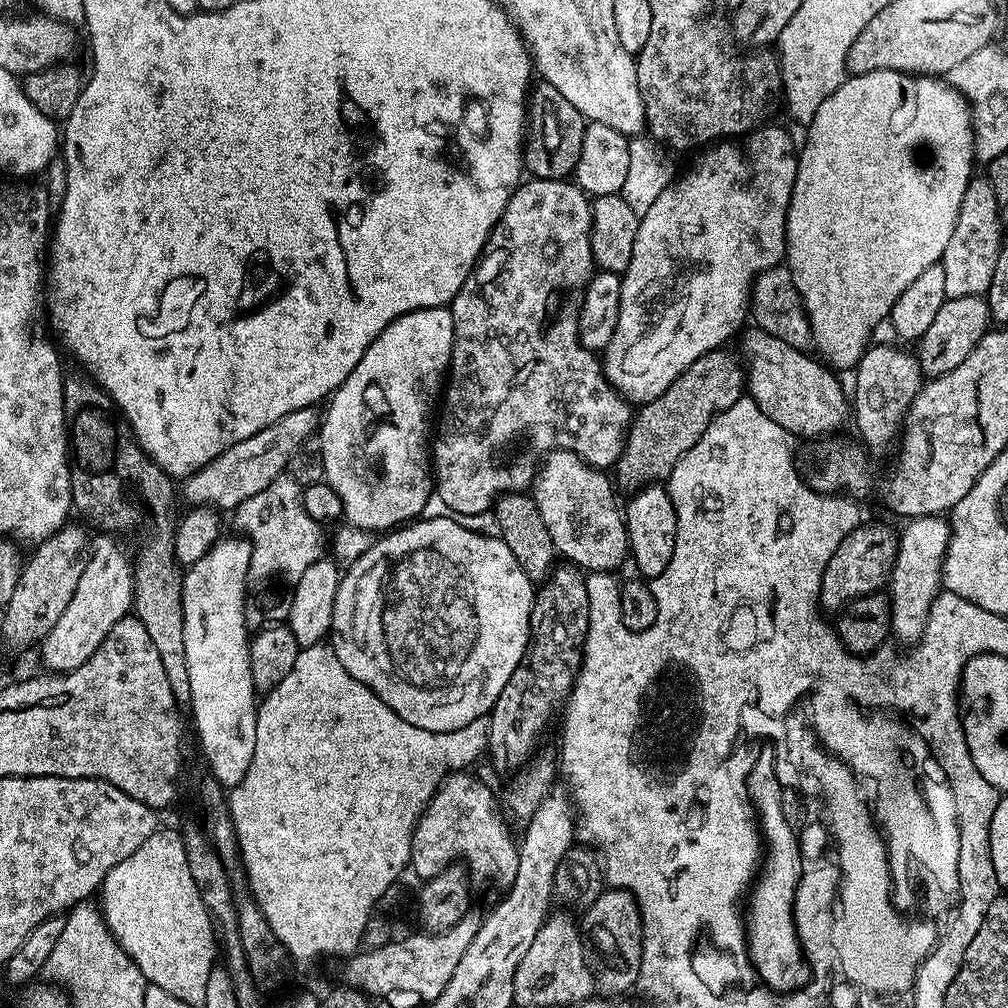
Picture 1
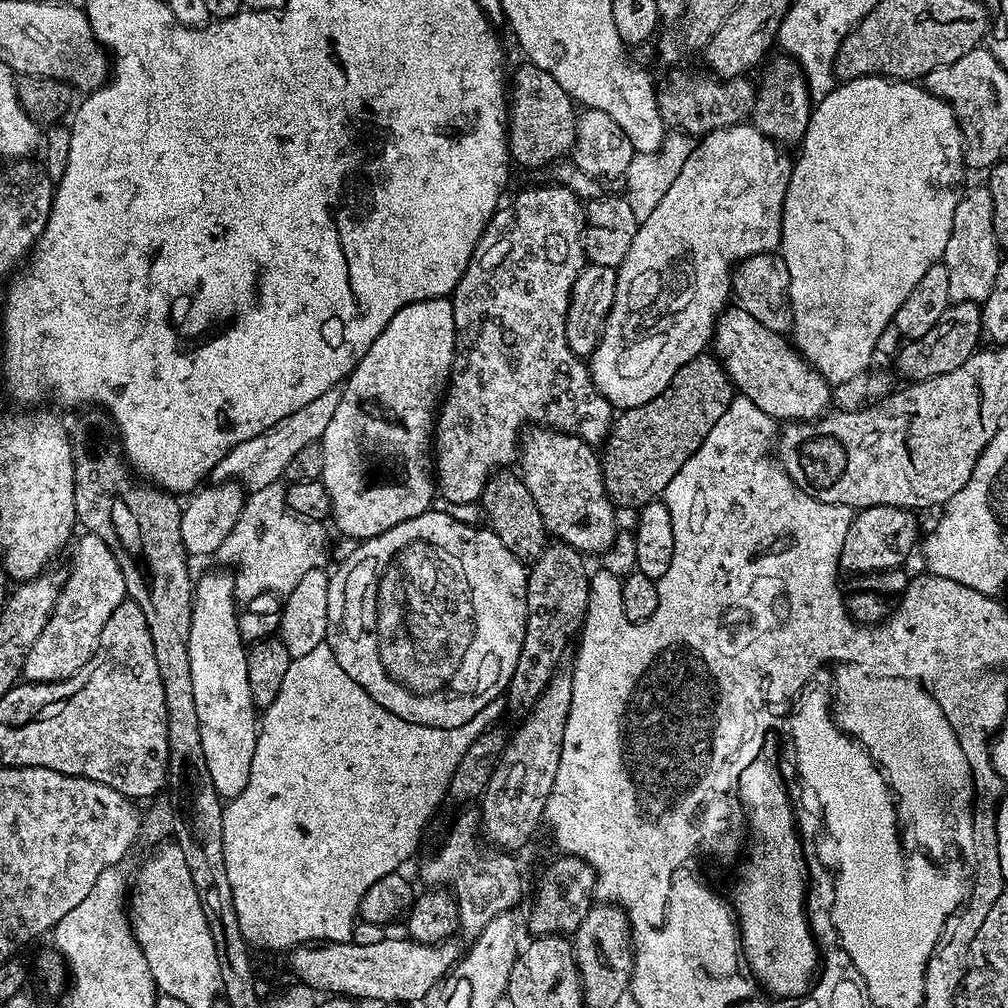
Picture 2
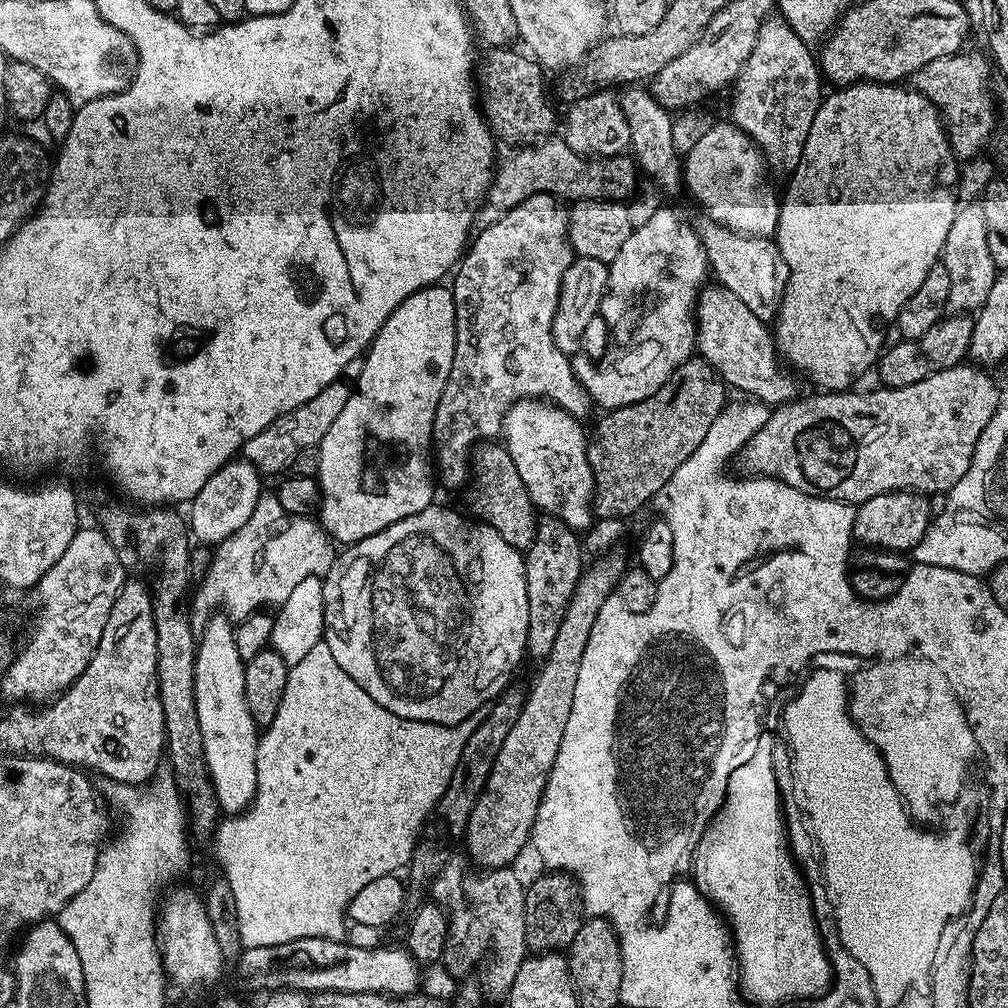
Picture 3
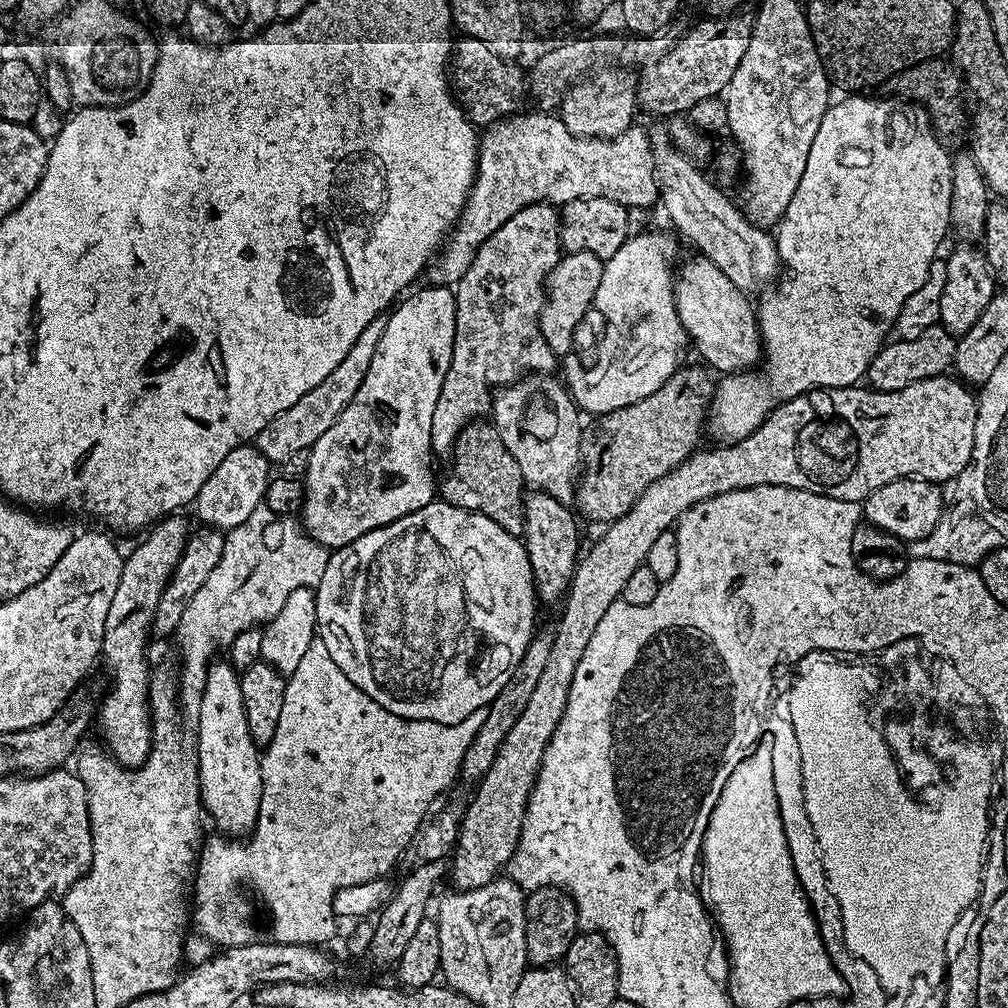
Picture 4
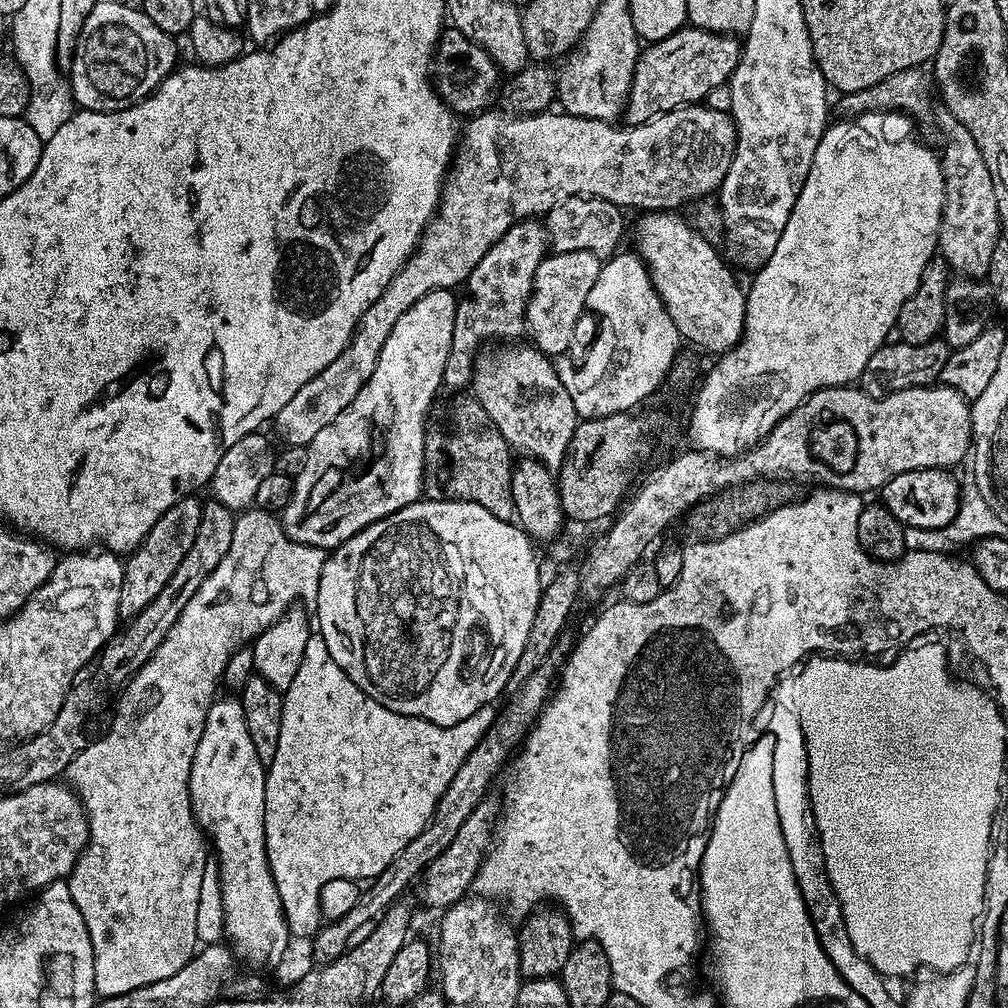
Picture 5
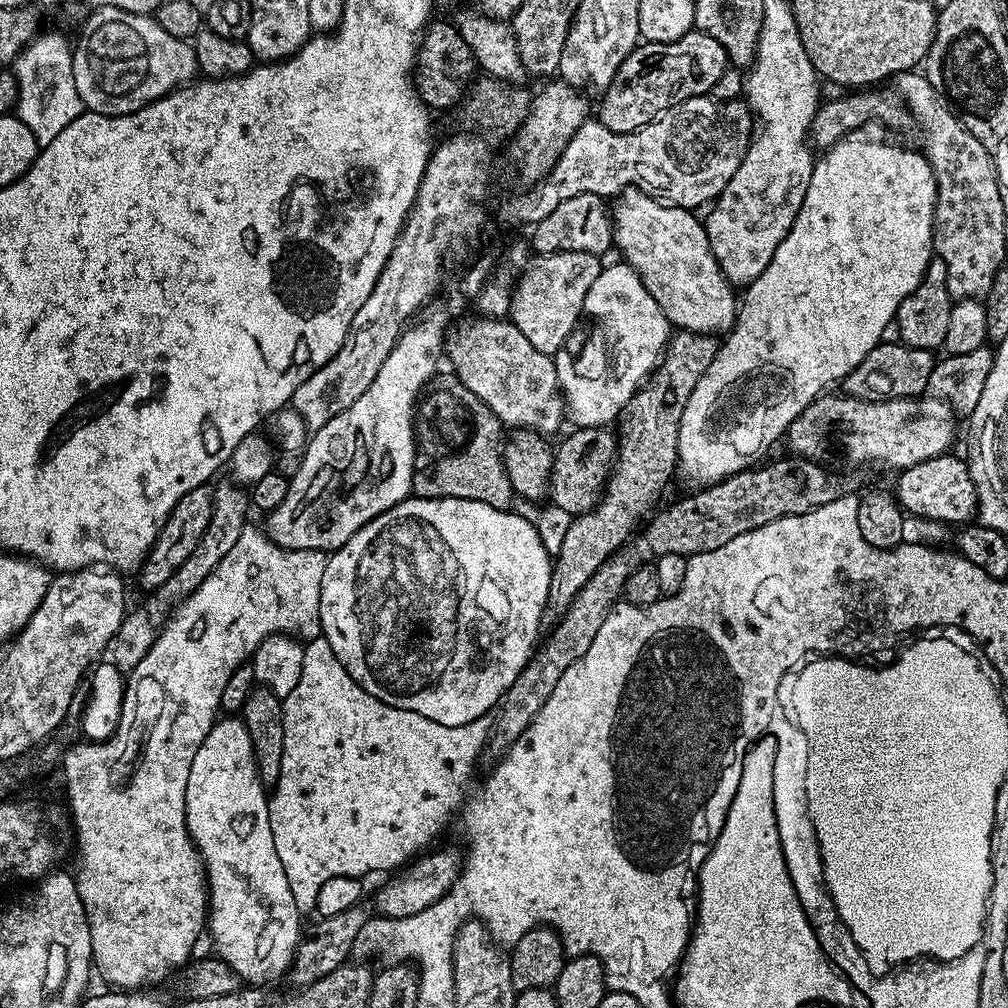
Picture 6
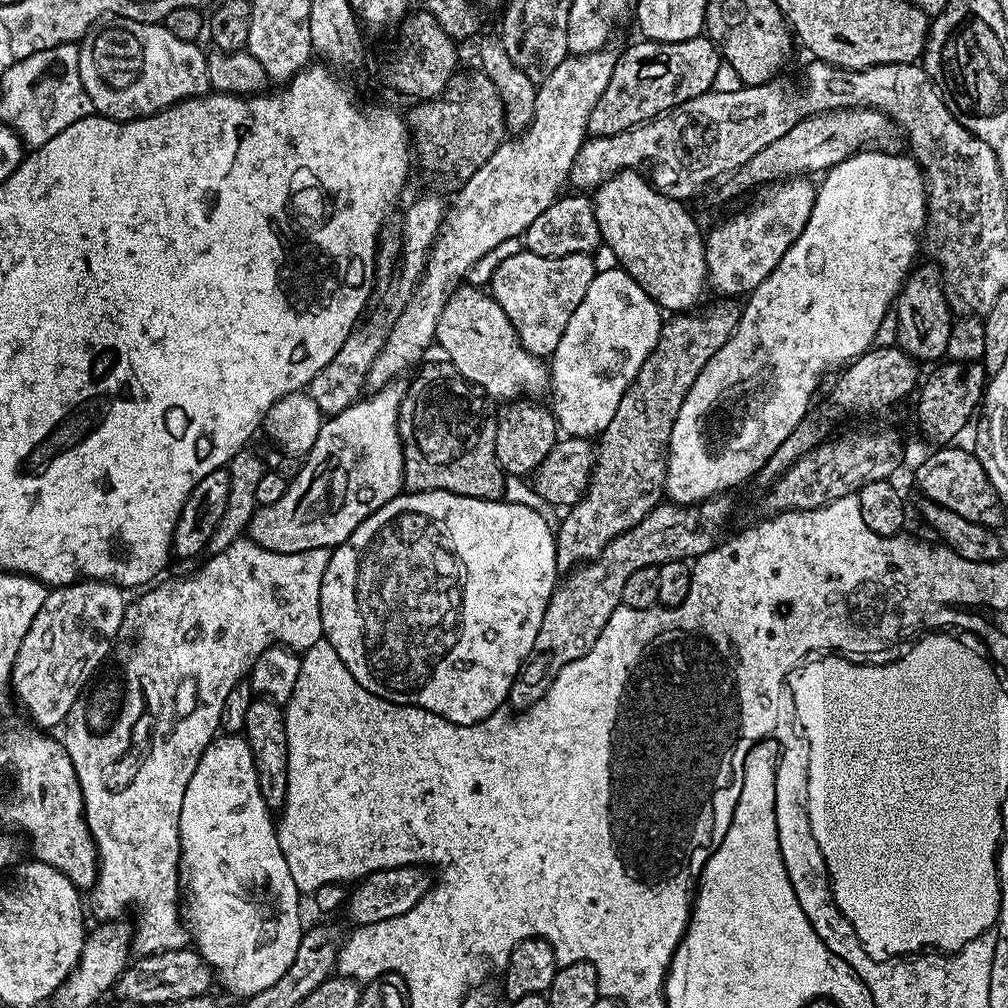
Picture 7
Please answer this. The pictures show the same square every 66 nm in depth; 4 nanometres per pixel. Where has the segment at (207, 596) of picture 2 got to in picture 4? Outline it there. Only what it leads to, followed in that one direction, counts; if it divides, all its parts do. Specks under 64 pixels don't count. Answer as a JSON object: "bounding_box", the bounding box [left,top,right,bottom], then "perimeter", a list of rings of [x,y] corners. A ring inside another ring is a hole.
{"bounding_box":[194,662,262,838],"perimeter":[[[227,662],[208,667],[204,693],[208,695],[208,740],[195,738],[194,751],[200,774],[200,803],[221,833],[244,838],[251,833],[262,802],[261,753],[252,741],[242,704],[242,686],[235,668]]]}

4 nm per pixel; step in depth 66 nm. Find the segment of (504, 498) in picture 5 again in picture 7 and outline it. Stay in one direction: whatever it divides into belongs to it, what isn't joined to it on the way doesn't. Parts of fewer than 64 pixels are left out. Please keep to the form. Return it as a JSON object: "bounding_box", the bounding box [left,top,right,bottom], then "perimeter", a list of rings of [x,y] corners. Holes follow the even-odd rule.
{"bounding_box":[398,364,506,500],"perimeter":[[[427,364],[415,373],[412,385],[405,387],[400,403],[398,434],[404,451],[404,488],[409,492],[453,492],[479,500],[501,499],[506,473],[498,462],[498,416],[492,413],[489,397],[462,378],[453,364]]]}

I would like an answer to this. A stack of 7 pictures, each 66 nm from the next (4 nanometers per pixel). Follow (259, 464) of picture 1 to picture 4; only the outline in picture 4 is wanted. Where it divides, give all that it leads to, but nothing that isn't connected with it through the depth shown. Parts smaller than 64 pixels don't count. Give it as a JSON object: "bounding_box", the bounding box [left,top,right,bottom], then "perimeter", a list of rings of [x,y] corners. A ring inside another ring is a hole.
{"bounding_box":[254,319,385,466],"perimeter":[[[376,319],[358,334],[358,342],[350,346],[350,354],[342,358],[342,362],[323,382],[318,382],[310,394],[302,394],[294,406],[290,406],[282,414],[274,417],[259,434],[257,434],[254,445],[258,450],[271,461],[273,465],[280,466],[290,454],[297,453],[298,450],[311,449],[312,445],[326,434],[334,426],[334,422],[350,406],[354,394],[358,394],[358,386],[362,386],[362,378],[366,378],[366,370],[370,370],[370,358],[374,358],[374,350],[378,350],[378,338],[382,338],[382,330],[385,321]]]}

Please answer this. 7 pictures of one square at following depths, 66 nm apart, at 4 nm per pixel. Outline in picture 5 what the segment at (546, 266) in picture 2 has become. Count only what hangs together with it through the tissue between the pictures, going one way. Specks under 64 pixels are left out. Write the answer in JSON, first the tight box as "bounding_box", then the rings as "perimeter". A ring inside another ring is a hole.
{"bounding_box":[443,219,549,389],"perimeter":[[[539,219],[520,220],[474,266],[466,281],[468,293],[459,297],[454,318],[452,349],[446,358],[443,387],[467,389],[478,357],[487,340],[512,342],[515,336],[525,335],[528,300],[532,297],[534,274],[538,266],[549,255],[548,229]]]}

